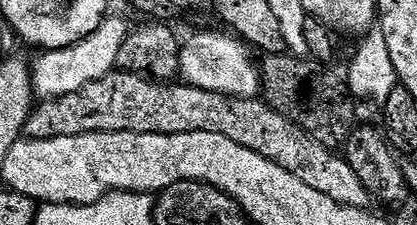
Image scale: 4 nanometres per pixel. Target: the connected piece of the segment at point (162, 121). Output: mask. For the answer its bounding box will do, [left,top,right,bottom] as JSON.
[24,71,372,209]

